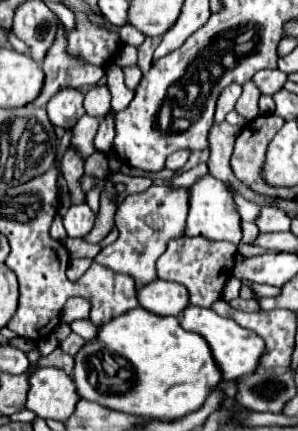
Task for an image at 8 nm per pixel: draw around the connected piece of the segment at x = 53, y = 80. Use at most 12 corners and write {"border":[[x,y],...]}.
{"border":[[58,21],[56,39],[44,57],[46,87],[34,107],[64,87],[96,85],[102,67],[68,53]]}

